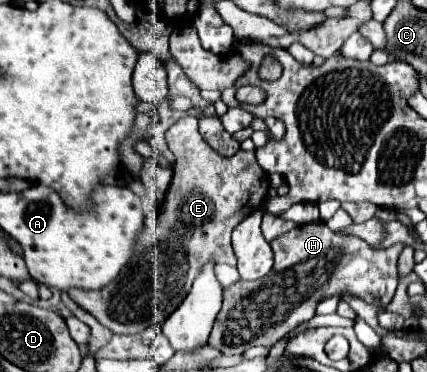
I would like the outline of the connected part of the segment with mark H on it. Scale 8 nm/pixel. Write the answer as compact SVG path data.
M309 222L271 242L275 250L275 266L261 280L239 280L223 292L223 306L217 314L209 346L221 350L225 356L241 354L253 346L271 346L283 338L297 324L313 318L321 300L343 296L345 292L377 306L387 306L397 288L397 256L401 244L377 248L371 252L373 270L353 270L353 238L343 244L343 260L337 276L337 234L325 222Z

